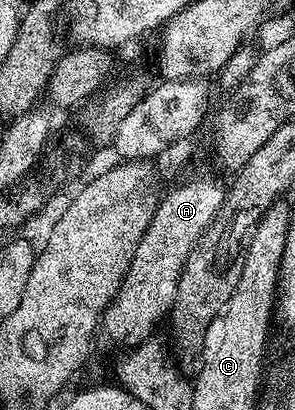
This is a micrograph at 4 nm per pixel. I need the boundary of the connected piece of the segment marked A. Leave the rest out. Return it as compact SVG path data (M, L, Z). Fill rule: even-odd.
M190 178L161 195L116 296L100 315L100 330L108 341L127 342L125 345L133 348L155 333L158 317L169 315L174 306L178 281L192 248L222 209L225 198L224 186L214 178Z

